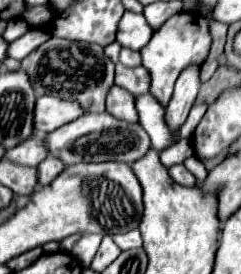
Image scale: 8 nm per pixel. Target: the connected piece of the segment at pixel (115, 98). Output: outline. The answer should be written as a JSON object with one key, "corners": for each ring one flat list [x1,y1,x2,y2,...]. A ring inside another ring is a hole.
{"corners":[[117,85,109,91,107,111,113,113,115,117,125,119,125,121,139,121,137,109,135,109,135,97]]}

